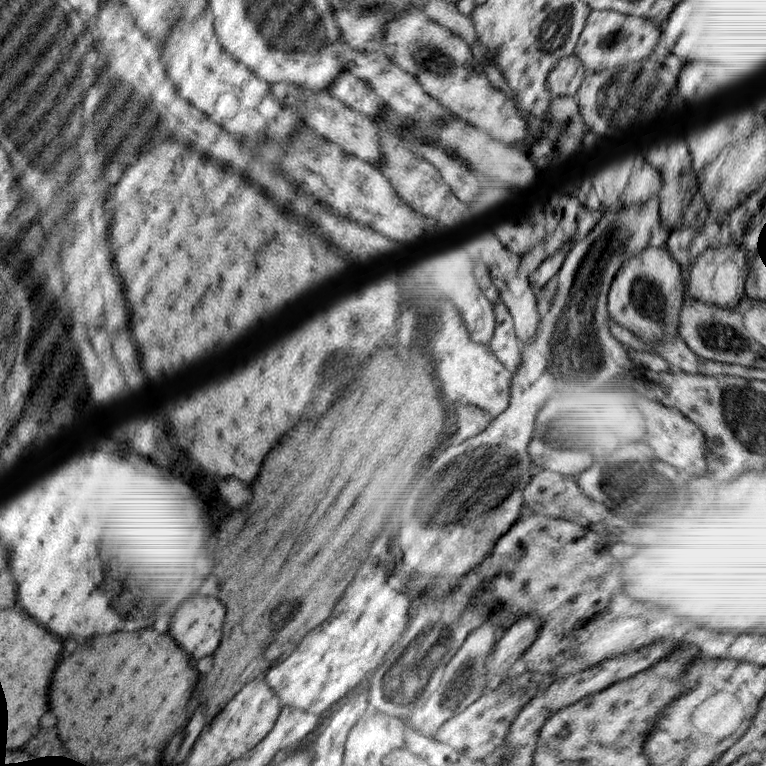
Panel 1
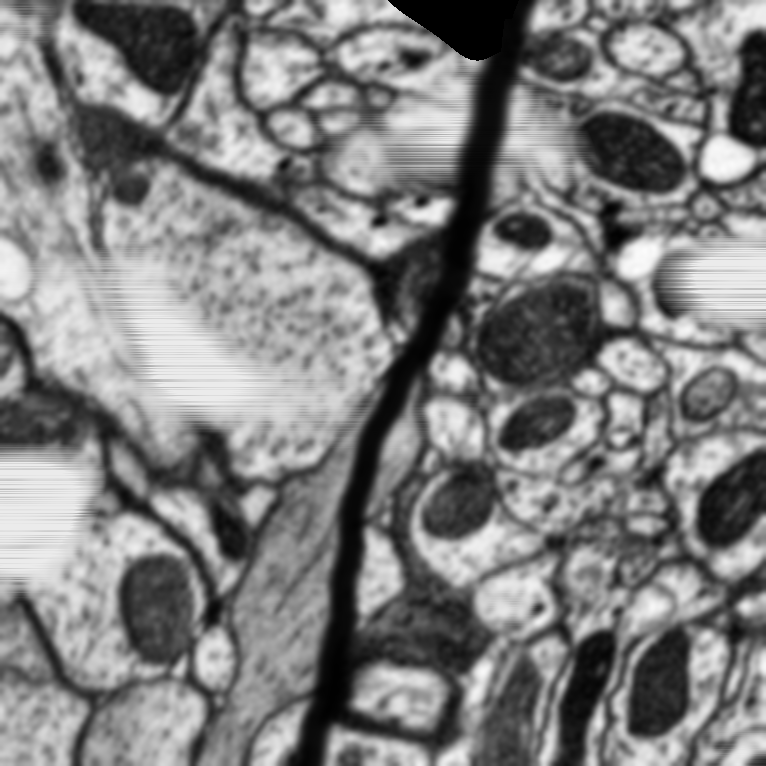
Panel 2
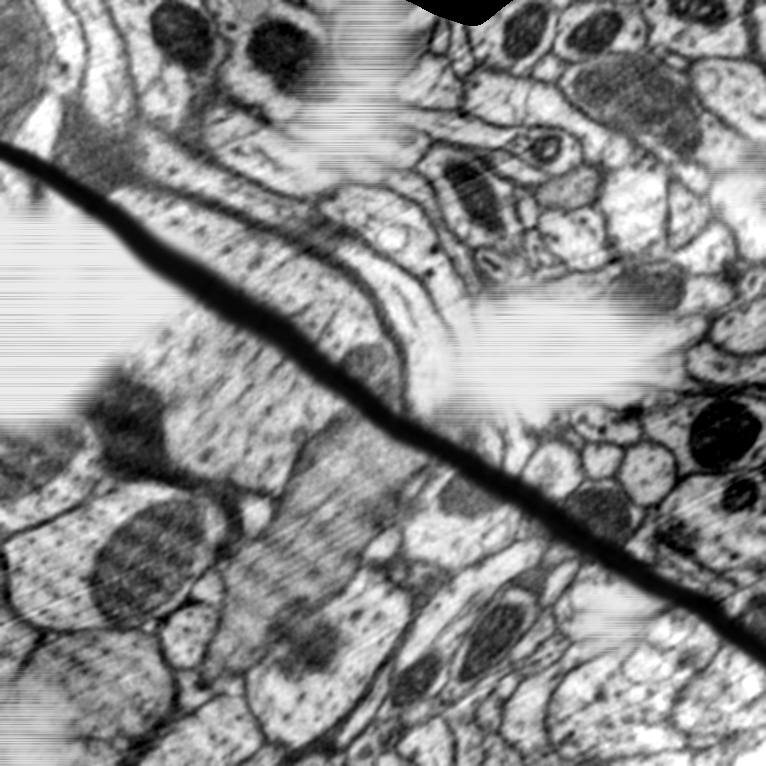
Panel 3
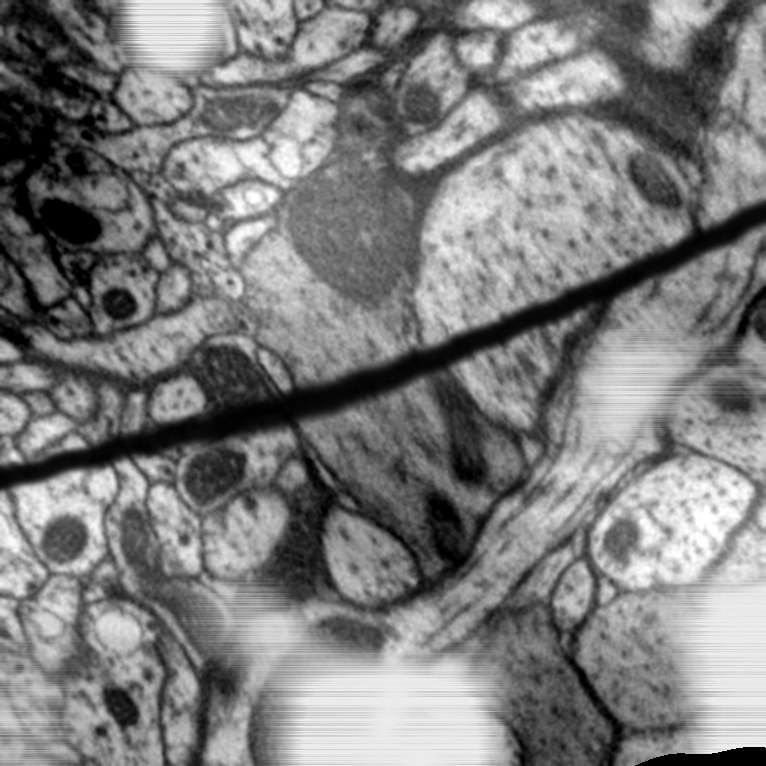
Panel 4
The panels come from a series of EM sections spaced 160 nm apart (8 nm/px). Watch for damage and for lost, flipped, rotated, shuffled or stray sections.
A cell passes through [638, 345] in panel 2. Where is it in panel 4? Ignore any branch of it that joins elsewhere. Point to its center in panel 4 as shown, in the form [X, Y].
[170, 403]

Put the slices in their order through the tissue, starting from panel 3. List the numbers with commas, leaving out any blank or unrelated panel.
3, 1, 2, 4

